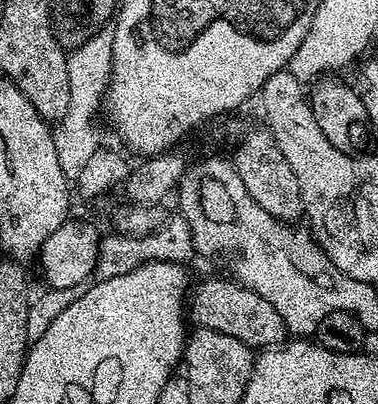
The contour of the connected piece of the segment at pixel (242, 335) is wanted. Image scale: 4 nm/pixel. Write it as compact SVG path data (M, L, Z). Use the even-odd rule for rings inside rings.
M206 278L198 287L195 285L188 294L188 318L195 327L222 332L240 343L249 346L254 352L267 348L277 348L287 341L288 331L284 319L264 296L249 290L237 280L226 278Z

